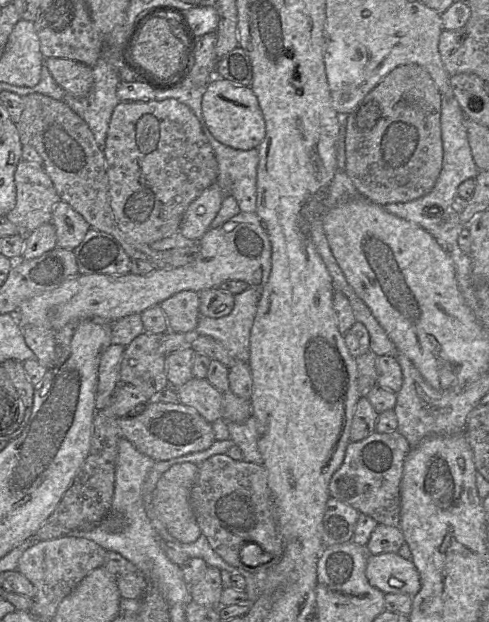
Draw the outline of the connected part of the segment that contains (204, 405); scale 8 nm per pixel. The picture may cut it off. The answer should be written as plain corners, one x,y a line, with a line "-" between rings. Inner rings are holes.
193,377
184,385
174,389
180,403
197,410
209,423
222,419
222,394
207,379

